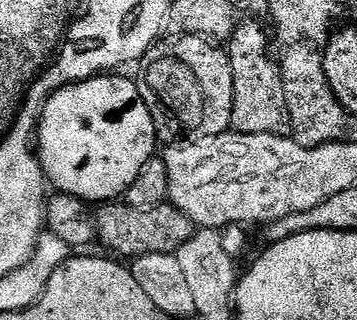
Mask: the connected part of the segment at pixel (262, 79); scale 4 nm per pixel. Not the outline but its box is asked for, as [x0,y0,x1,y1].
[227,18,291,136]

